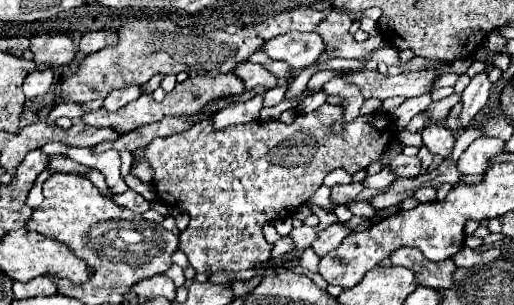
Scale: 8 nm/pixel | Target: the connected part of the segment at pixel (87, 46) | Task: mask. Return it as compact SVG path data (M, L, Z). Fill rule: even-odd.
M94 31L94 33L82 35L78 47L80 47L80 51L82 51L84 55L90 55L90 53L94 53L94 51L116 44L117 41L118 38L115 32L109 33L109 31L100 31L100 33L96 33L96 31ZM113 33L115 34L115 37L113 36ZM114 38L115 40L113 41Z

